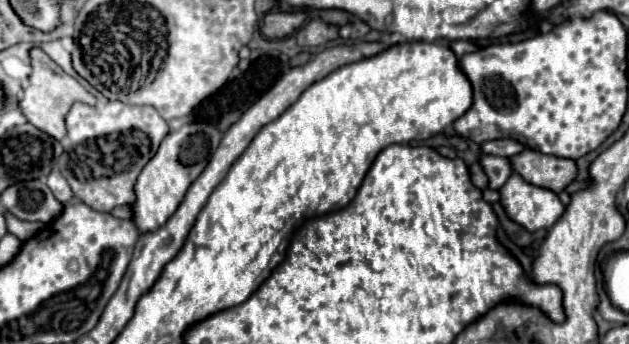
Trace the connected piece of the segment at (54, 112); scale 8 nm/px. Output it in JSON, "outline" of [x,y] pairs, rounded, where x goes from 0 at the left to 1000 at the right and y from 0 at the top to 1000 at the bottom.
{"outline":[[[59,134],[49,140],[46,163],[49,163],[49,198],[52,203],[46,221],[46,250],[37,262],[37,285],[30,291],[30,314],[40,331],[43,355],[59,366],[72,390],[84,395],[87,407],[97,407],[107,384],[103,378],[103,331],[110,326],[113,302],[122,291],[135,297],[135,302],[151,302],[151,279],[145,267],[138,267],[119,227],[113,227],[110,215],[94,203],[65,140],[59,140]]]}

